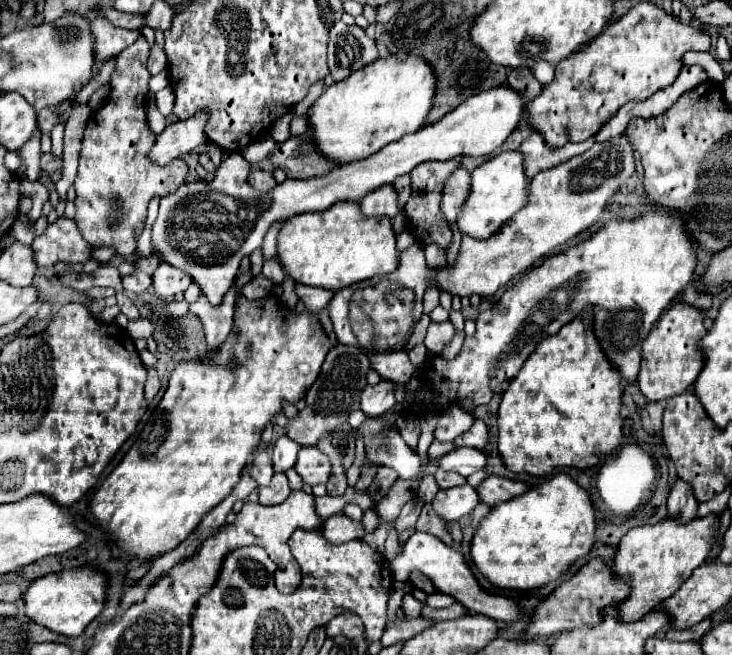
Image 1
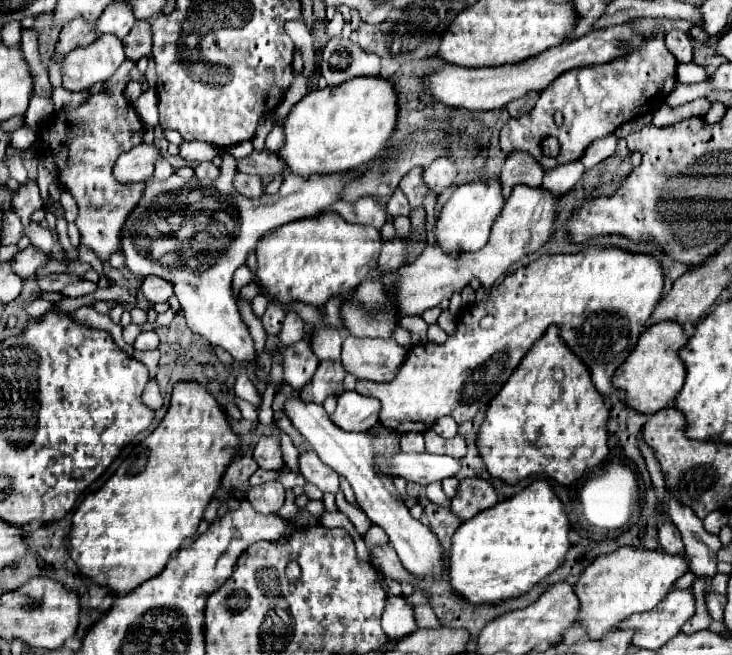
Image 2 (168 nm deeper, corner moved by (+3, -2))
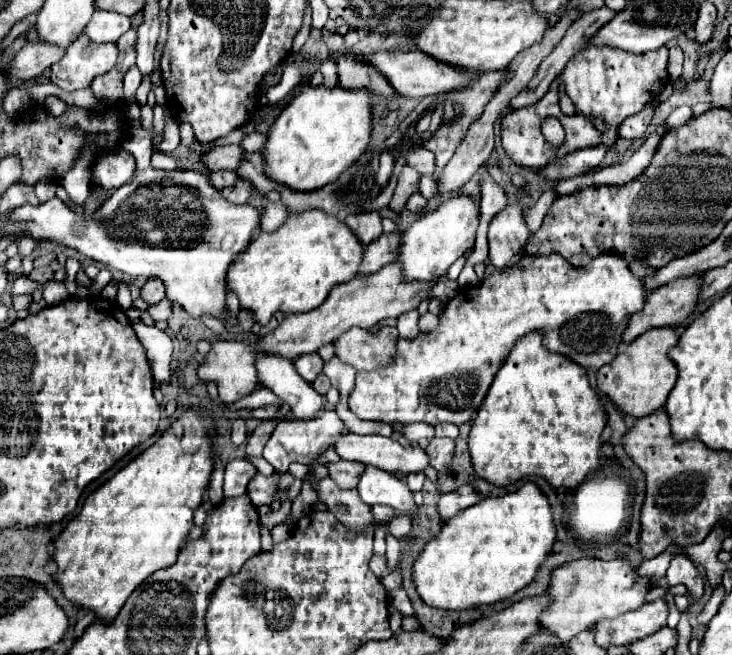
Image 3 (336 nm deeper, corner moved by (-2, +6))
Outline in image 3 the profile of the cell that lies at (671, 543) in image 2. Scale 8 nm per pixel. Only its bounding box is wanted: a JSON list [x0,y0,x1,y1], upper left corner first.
[667,554,705,612]

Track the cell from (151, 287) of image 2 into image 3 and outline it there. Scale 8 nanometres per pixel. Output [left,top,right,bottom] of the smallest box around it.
[141,278,165,306]

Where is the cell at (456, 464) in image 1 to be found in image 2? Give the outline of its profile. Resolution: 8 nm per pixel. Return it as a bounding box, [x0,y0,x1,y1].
[378,452,462,486]

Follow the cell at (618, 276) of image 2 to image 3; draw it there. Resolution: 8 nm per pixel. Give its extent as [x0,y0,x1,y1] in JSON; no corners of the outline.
[349,254,647,426]

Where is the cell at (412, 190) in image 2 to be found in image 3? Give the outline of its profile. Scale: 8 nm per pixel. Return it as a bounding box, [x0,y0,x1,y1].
[389,166,419,214]

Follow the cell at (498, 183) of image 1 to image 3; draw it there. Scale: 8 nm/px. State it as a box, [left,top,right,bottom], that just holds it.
[397,196,479,282]

